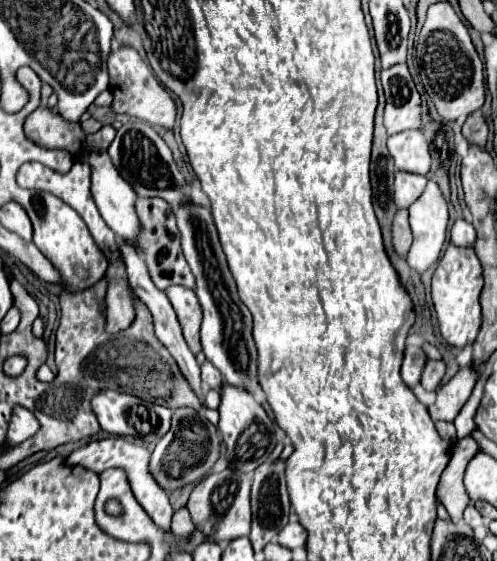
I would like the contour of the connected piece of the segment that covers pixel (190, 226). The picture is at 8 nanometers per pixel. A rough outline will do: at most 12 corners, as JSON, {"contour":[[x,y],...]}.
{"contour":[[175,209],[203,307],[203,353],[225,383],[255,393],[251,313],[213,217]]}

